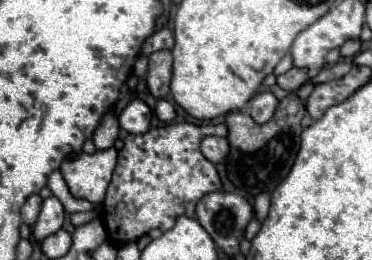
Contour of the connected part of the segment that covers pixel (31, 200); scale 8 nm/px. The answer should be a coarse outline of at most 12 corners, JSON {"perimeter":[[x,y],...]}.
{"perimeter":[[33,194],[21,208],[21,220],[33,226],[39,210],[41,196]]}

